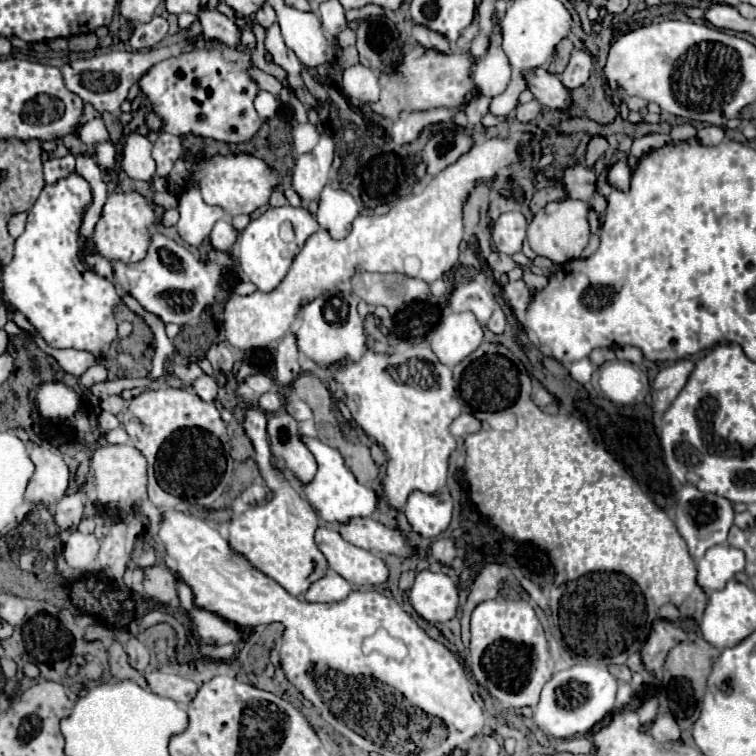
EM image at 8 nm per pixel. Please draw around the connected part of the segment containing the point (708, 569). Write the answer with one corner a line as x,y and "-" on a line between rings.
714,545
706,555
696,563
698,569
698,585
704,591
720,591
728,581
736,577
736,573
744,571
746,553
732,545

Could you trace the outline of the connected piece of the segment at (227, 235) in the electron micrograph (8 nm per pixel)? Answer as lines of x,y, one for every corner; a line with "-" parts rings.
220,219
210,233
210,243
218,251
230,251
238,243
238,237
240,233
234,229
234,225
228,219

